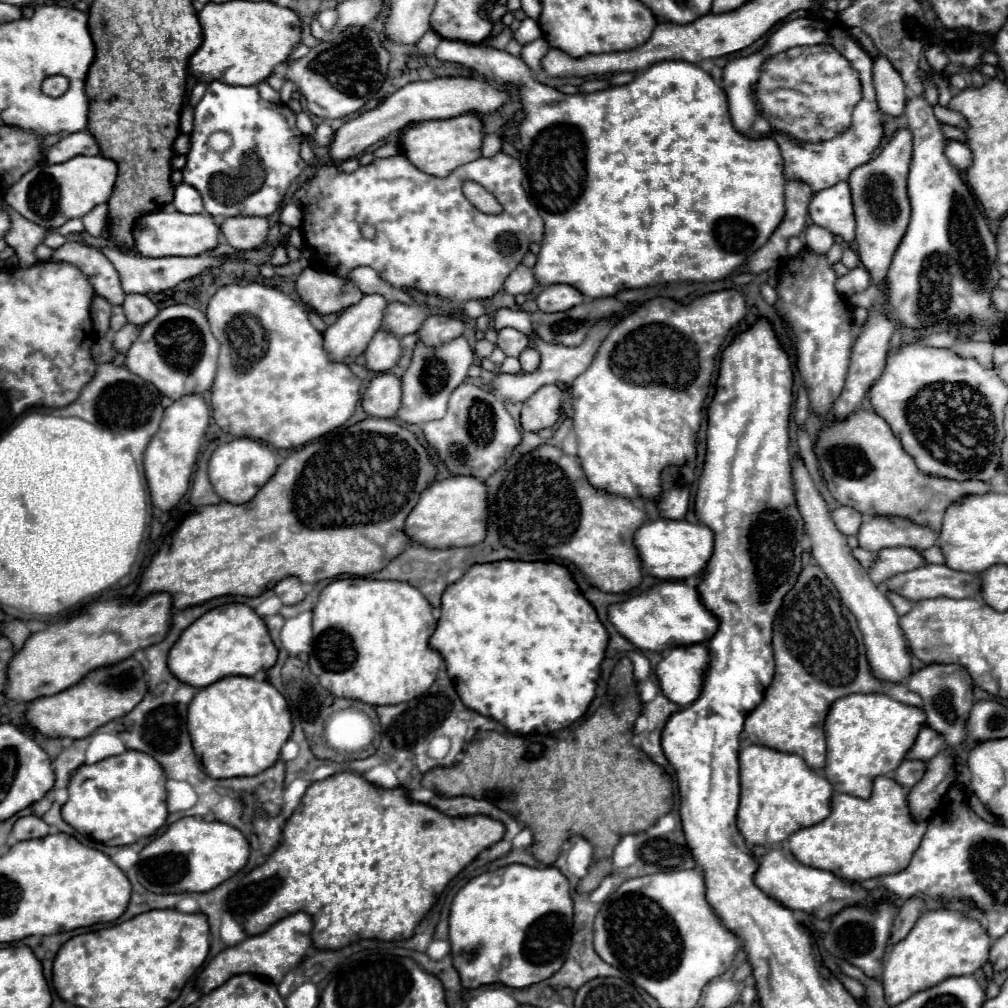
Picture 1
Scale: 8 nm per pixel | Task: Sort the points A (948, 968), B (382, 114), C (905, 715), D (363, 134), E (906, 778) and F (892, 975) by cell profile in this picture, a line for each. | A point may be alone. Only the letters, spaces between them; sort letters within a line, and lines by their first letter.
A F
B D
C
E

